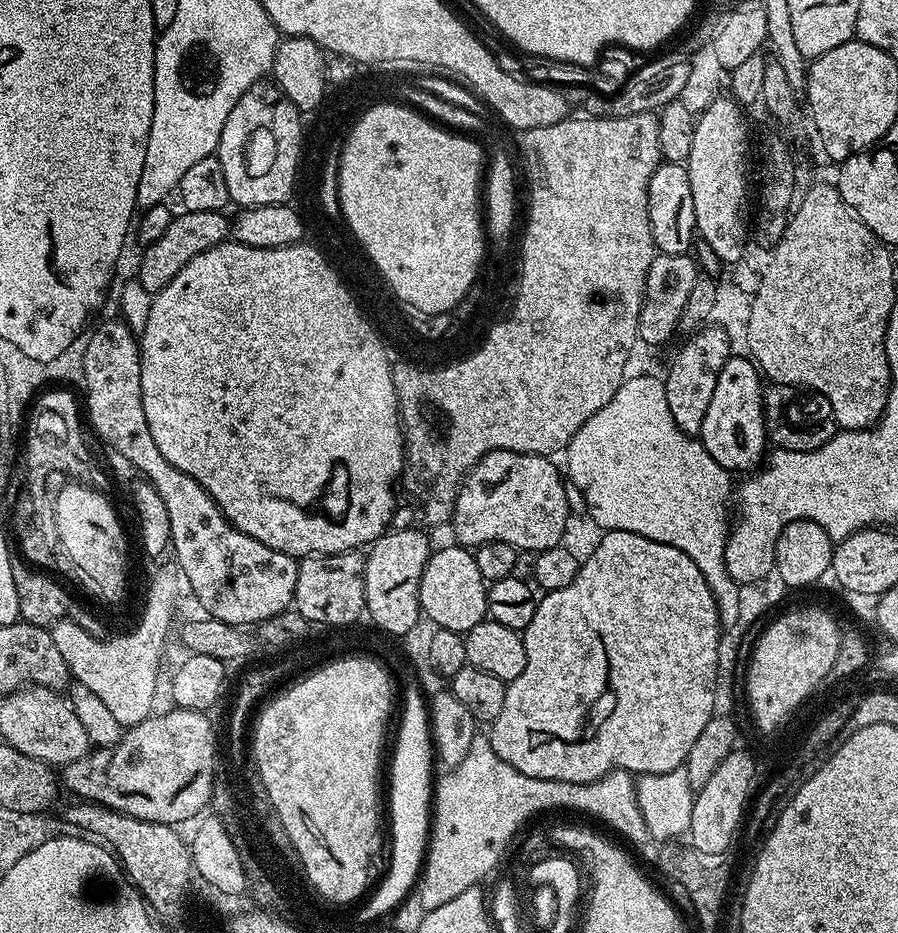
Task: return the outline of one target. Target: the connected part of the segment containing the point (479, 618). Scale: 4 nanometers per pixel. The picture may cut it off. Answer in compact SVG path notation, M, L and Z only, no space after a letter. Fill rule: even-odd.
M451 546L452 548L440 548L431 553L426 562L426 570L422 570L422 582L420 583L420 610L425 617L433 620L436 628L454 630L461 634L468 632L478 622L482 622L488 616L488 584L478 571L478 562L475 555L463 546Z

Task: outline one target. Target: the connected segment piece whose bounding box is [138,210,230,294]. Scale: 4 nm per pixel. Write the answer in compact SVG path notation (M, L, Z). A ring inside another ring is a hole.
M210 210L181 211L179 214L173 215L166 234L162 234L162 238L158 238L158 242L147 245L143 249L144 253L140 256L138 283L153 294L161 292L178 274L178 270L182 270L182 266L186 266L186 262L190 262L190 258L198 258L198 254L225 243L229 239L230 220L229 217L226 217L224 212L211 212Z

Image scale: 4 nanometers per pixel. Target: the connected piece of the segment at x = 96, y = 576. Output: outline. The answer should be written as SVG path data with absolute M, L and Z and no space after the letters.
M75 482L65 485L64 489L55 493L60 499L57 508L60 533L68 545L68 551L90 577L91 595L108 604L116 604L128 592L128 540L124 537L124 528L105 493Z

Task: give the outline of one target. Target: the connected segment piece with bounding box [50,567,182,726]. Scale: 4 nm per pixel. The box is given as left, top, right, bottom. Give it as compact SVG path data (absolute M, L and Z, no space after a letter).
M172 568L153 574L140 621L136 628L121 636L112 636L109 640L92 636L72 618L57 619L50 628L54 646L58 646L58 654L62 654L71 679L86 686L86 690L94 690L94 694L98 694L98 698L102 698L102 703L109 708L110 714L114 714L123 726L140 724L154 712L152 703L156 700L156 683L160 680L160 659L164 656L164 643L176 616L180 584L182 588L181 573Z

